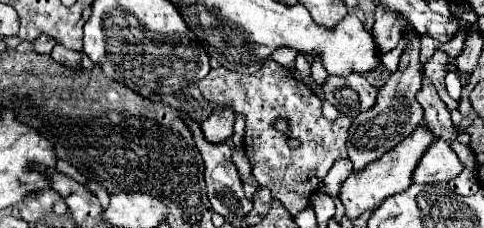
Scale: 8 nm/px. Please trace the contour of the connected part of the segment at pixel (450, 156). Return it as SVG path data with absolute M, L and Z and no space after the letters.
M434 140L432 146L422 154L412 174L414 184L438 184L448 182L464 170L456 152L446 144Z

